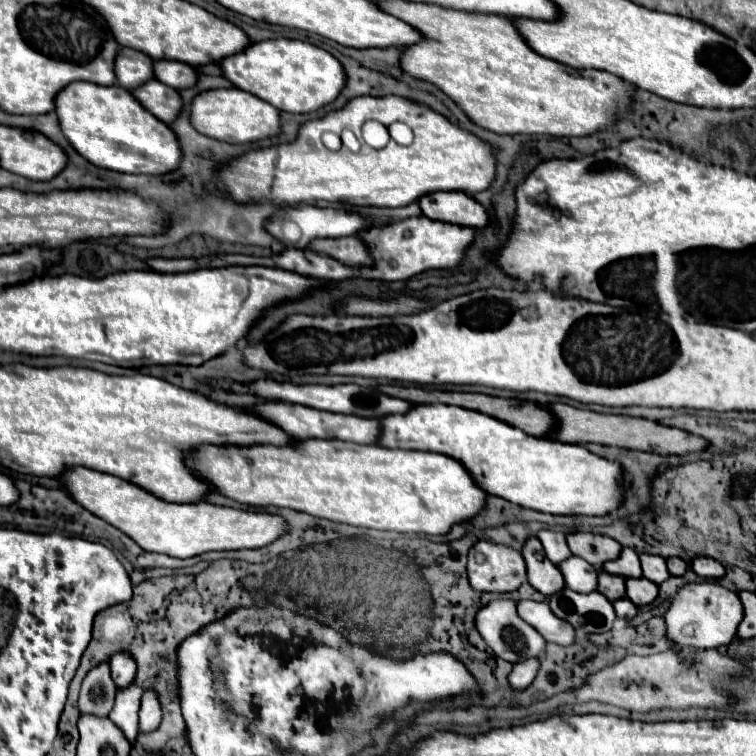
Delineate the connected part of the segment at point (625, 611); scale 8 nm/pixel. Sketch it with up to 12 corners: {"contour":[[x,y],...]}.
{"contour":[[628,600],[614,602],[618,618],[634,618],[638,608]]}

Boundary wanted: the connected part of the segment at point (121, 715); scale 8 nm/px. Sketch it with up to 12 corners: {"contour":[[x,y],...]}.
{"contour":[[142,690],[116,692],[110,720],[132,744],[138,736]]}

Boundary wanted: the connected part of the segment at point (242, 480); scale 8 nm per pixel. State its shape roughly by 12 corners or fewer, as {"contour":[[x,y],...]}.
{"contour":[[342,440],[200,446],[250,506],[448,534],[488,500],[438,452]]}

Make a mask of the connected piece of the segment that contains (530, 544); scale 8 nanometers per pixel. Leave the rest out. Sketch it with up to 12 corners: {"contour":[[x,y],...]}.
{"contour":[[538,538],[522,550],[528,582],[546,598],[566,582],[558,566],[542,554]]}

